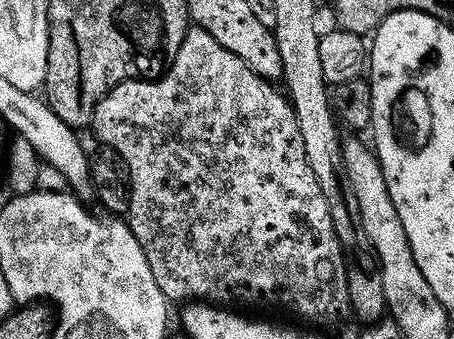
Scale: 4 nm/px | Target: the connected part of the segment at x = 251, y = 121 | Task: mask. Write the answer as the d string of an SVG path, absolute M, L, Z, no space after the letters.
M191 27L185 32L183 43L179 47L179 55L175 55L172 65L156 79L134 79L132 81L120 81L118 85L93 108L92 132L97 132L97 137L101 140L100 144L107 149L114 151L121 156L123 163L127 163L129 168L129 178L131 179L131 203L127 214L127 224L129 230L135 235L139 247L147 255L147 267L151 267L151 276L155 283L159 283L159 291L163 291L165 300L170 303L193 303L200 299L205 303L216 303L221 307L232 306L232 301L242 301L249 305L252 301L266 301L269 305L278 305L281 309L290 309L297 317L302 317L305 321L337 321L340 317L349 317L351 310L349 308L349 296L347 295L347 275L345 274L345 260L343 251L339 247L339 239L335 239L335 227L331 227L331 214L327 211L327 199L323 199L323 191L319 191L319 183L315 180L315 175L311 172L311 163L307 163L307 155L303 151L303 135L299 135L299 123L293 110L288 96L280 88L276 89L274 82L268 77L260 77L243 59L232 54L227 48L223 47L218 40L213 39L207 31L198 27Z

